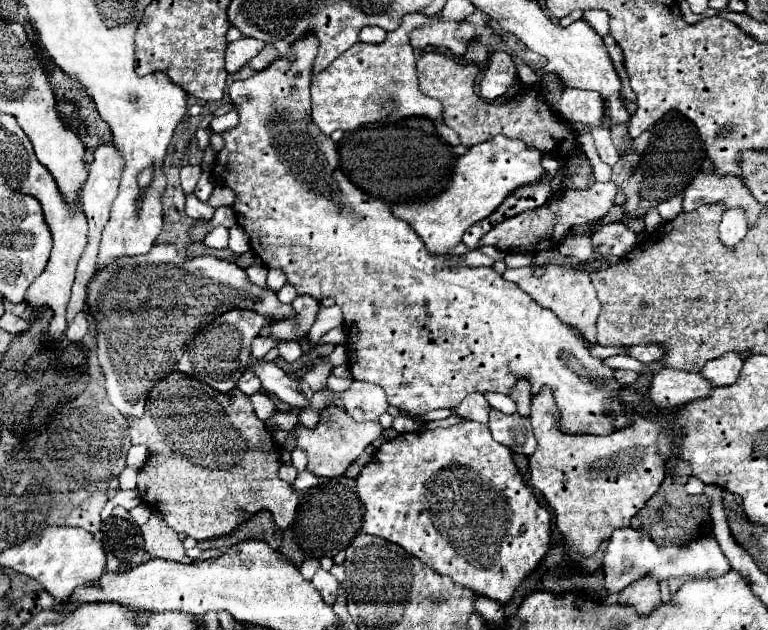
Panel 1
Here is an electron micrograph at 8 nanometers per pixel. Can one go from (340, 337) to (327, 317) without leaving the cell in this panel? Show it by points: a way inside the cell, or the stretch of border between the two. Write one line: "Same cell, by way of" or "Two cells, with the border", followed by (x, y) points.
Two cells, with the border (319, 344), (320, 338), (324, 334), (327, 334), (330, 330), (343, 327)

